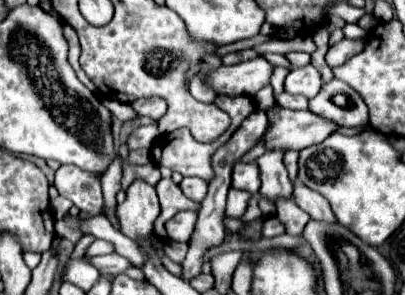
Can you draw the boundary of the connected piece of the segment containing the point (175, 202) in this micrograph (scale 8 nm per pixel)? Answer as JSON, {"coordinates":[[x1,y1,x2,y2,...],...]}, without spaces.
{"coordinates":[[162,178,158,184,156,184,156,192,158,192,158,198,160,198,160,214,154,222,154,228,156,228,156,236,166,240,166,230,164,230,164,224,178,212,182,210,198,210,200,202,194,202,186,196,182,196,182,190,180,186,175,184,171,178]]}

